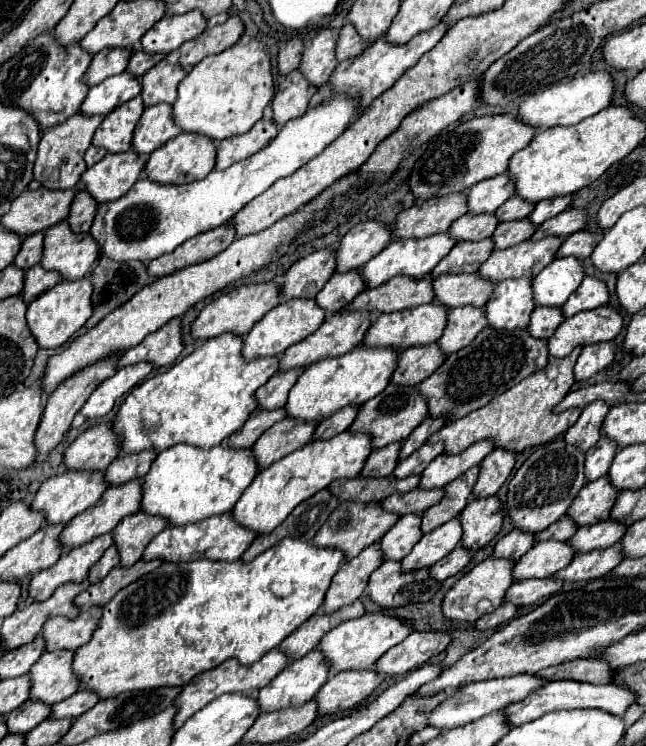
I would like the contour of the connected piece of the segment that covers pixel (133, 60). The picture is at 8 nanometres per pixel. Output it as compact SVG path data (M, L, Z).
M134 50L132 52L132 56L130 56L130 62L128 62L128 66L126 66L126 72L128 74L132 74L132 76L136 76L136 78L140 78L142 74L146 74L152 66L156 66L160 60L162 60L164 56L146 56L142 50Z

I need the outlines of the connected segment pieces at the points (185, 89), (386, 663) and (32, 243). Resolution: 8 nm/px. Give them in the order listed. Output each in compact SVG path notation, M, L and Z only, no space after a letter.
M238 42L228 50L206 56L198 62L178 86L178 98L172 104L172 120L184 132L198 132L220 142L246 134L260 118L274 96L270 56L262 42Z
M412 632L400 644L392 646L376 664L374 670L384 676L406 674L418 666L422 666L428 658L446 650L452 642L448 634L438 632Z
M42 232L24 238L22 248L14 258L14 266L20 268L20 270L28 270L28 268L36 266L40 262L40 258L42 258L42 240L44 240Z

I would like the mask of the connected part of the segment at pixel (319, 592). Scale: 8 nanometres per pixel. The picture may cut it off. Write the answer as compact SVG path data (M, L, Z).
M282 540L278 542L274 548L262 552L262 556L258 556L256 560L252 560L250 564L242 564L240 560L236 562L210 562L210 560L198 560L198 562L188 562L188 564L162 564L160 568L156 568L154 572L146 574L144 578L128 584L126 588L122 588L102 610L102 618L90 638L88 644L80 646L74 652L74 662L72 662L72 670L76 674L76 678L80 680L84 690L90 690L94 694L98 694L100 700L106 698L114 698L122 692L132 692L132 690L152 690L152 688L162 688L162 686L184 686L188 684L198 672L206 672L212 670L216 666L220 666L222 662L226 662L228 658L236 658L242 666L252 666L254 662L258 662L266 652L270 652L272 648L280 646L280 642L290 636L302 622L306 622L312 614L316 614L316 610L320 608L324 594L330 586L332 576L336 574L336 570L340 568L340 564L344 562L344 556L340 550L334 548L316 548L310 546L308 542L302 540Z

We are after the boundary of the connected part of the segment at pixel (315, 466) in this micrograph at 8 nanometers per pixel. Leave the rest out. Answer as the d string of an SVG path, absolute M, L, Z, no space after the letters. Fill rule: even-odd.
M342 432L330 440L310 442L304 448L274 462L270 468L258 472L232 508L232 518L236 524L252 530L254 534L270 534L300 502L324 490L332 480L356 478L370 452L370 438L366 434Z

